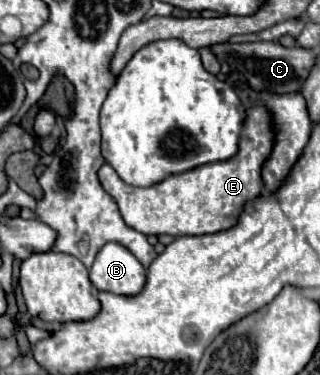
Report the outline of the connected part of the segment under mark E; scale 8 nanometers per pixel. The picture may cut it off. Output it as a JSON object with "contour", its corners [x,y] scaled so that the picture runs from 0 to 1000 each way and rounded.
{"contour":[[[791,237],[750,243],[747,256],[772,291],[772,323],[747,381],[747,408],[734,419],[534,467],[528,477],[509,477],[472,499],[397,493],[334,435],[309,451],[316,493],[347,525],[359,525],[403,605],[453,627],[522,621],[566,632],[684,621],[741,600],[759,552],[816,520],[816,435],[828,435],[828,424],[841,424],[841,403],[853,403],[853,317],[841,317],[841,296],[828,296],[822,275],[803,275]]]}

